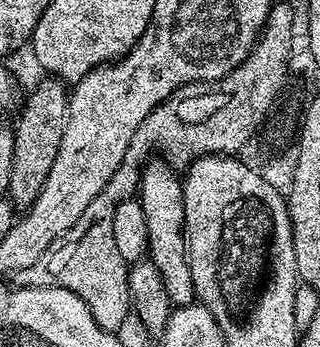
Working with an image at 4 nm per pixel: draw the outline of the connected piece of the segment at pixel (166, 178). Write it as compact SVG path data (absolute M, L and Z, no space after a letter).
M150 158L141 170L139 199L143 206L143 218L147 220L149 251L147 258L159 270L163 290L167 290L170 305L194 303L189 247L185 241L185 207L183 206L183 180L178 169L166 160Z

